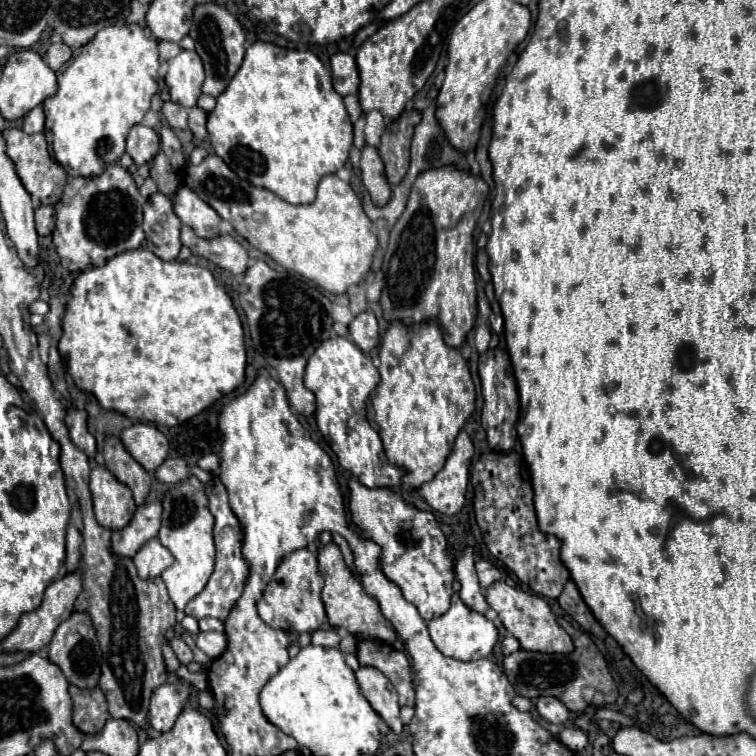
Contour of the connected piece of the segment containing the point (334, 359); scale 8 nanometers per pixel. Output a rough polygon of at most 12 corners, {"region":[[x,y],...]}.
{"region":[[333,335],[303,377],[317,425],[343,469],[365,487],[403,471],[367,423],[379,371]]}

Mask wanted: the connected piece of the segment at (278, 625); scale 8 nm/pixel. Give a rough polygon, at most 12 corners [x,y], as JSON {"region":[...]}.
{"region":[[317,557],[281,559],[261,599],[273,629],[313,633],[327,621]]}

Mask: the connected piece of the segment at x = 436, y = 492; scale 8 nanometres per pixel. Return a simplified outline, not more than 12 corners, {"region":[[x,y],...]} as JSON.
{"region":[[465,431],[445,467],[419,487],[443,515],[465,503],[475,447]]}

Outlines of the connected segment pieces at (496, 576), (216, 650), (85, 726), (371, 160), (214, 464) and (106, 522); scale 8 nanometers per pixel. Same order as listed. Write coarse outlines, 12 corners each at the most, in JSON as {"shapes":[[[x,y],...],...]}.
{"shapes":[[[491,561],[475,563],[483,589],[501,579],[501,571]],[[199,633],[197,647],[211,659],[227,647],[227,635]],[[69,687],[73,723],[85,735],[95,735],[109,719],[99,687]],[[369,143],[361,149],[361,177],[373,203],[385,205],[391,187]],[[215,453],[203,455],[197,463],[201,469],[217,475],[219,457]],[[91,471],[97,523],[119,531],[135,515],[131,489]]]}

